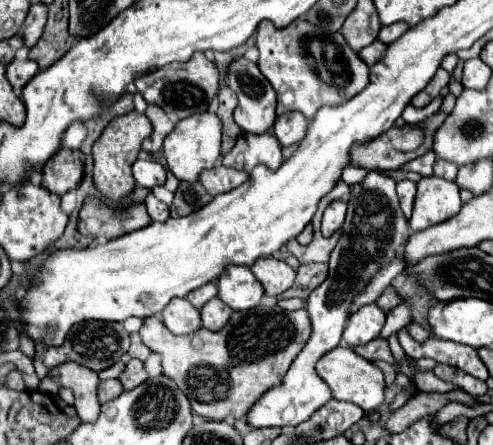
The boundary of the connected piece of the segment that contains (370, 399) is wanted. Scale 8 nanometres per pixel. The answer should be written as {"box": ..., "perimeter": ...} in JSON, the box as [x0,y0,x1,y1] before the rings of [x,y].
{"box":[316,346,386,412],"perimeter":[[[338,346],[338,348],[330,350],[328,354],[324,354],[320,358],[320,362],[316,364],[316,370],[318,370],[320,378],[330,386],[332,398],[352,402],[352,404],[360,406],[364,412],[378,410],[384,404],[384,388],[386,388],[386,384],[384,384],[382,370],[376,364],[362,358],[360,354],[356,354],[352,348]]]}

